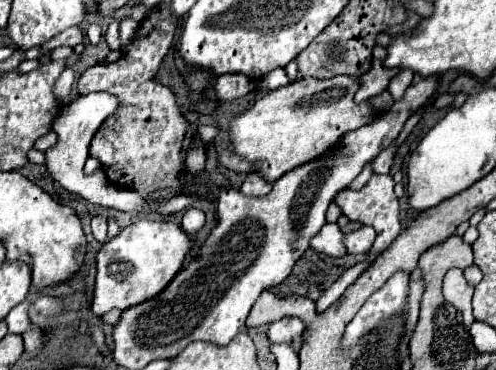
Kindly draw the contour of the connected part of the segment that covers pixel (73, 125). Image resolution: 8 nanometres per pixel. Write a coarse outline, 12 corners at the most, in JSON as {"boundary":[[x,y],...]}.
{"boundary":[[77,97],[57,113],[49,177],[89,203],[119,211],[187,211],[195,197],[149,201],[87,175],[89,143],[119,101]]}

